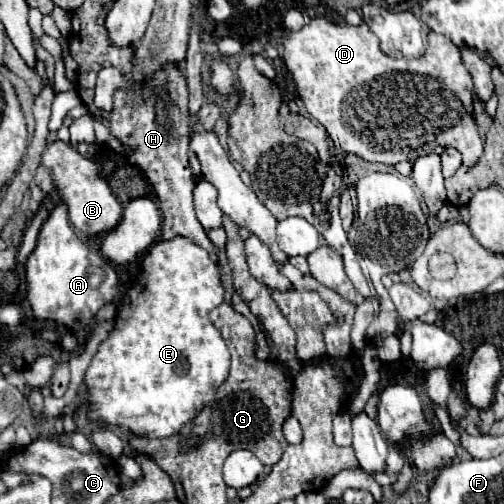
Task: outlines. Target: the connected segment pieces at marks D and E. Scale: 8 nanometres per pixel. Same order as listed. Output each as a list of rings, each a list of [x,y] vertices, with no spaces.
[[[313,18],[309,24],[305,24],[299,32],[293,32],[289,38],[283,38],[281,40],[281,46],[283,46],[283,60],[285,60],[285,66],[289,70],[289,74],[293,76],[293,82],[297,86],[297,92],[299,92],[299,98],[303,100],[307,112],[325,126],[325,130],[329,132],[329,136],[335,134],[339,146],[345,150],[345,152],[353,152],[369,162],[383,162],[383,164],[397,164],[397,162],[403,162],[403,160],[409,160],[413,162],[415,158],[423,156],[423,154],[429,154],[429,148],[433,150],[435,146],[453,146],[457,148],[461,154],[463,154],[463,160],[465,160],[465,166],[471,168],[479,162],[481,154],[483,154],[483,142],[479,138],[479,132],[477,132],[477,126],[475,126],[475,120],[473,120],[473,82],[471,82],[471,74],[469,70],[463,66],[461,62],[461,54],[459,54],[459,48],[445,36],[437,34],[437,32],[429,32],[429,44],[427,44],[427,52],[421,56],[421,58],[415,58],[415,60],[407,60],[407,58],[389,58],[381,52],[379,48],[379,40],[377,36],[365,26],[341,26],[341,24],[333,24],[329,22],[327,18]]]
[[[183,236],[155,242],[141,264],[137,280],[127,288],[117,306],[115,326],[109,338],[99,344],[85,372],[83,384],[89,394],[87,418],[99,426],[119,426],[135,436],[147,438],[173,436],[183,424],[191,422],[213,400],[217,386],[225,382],[229,372],[229,350],[209,320],[209,312],[223,304],[223,298],[221,270],[211,264],[203,248],[191,244],[191,240],[183,240]]]

